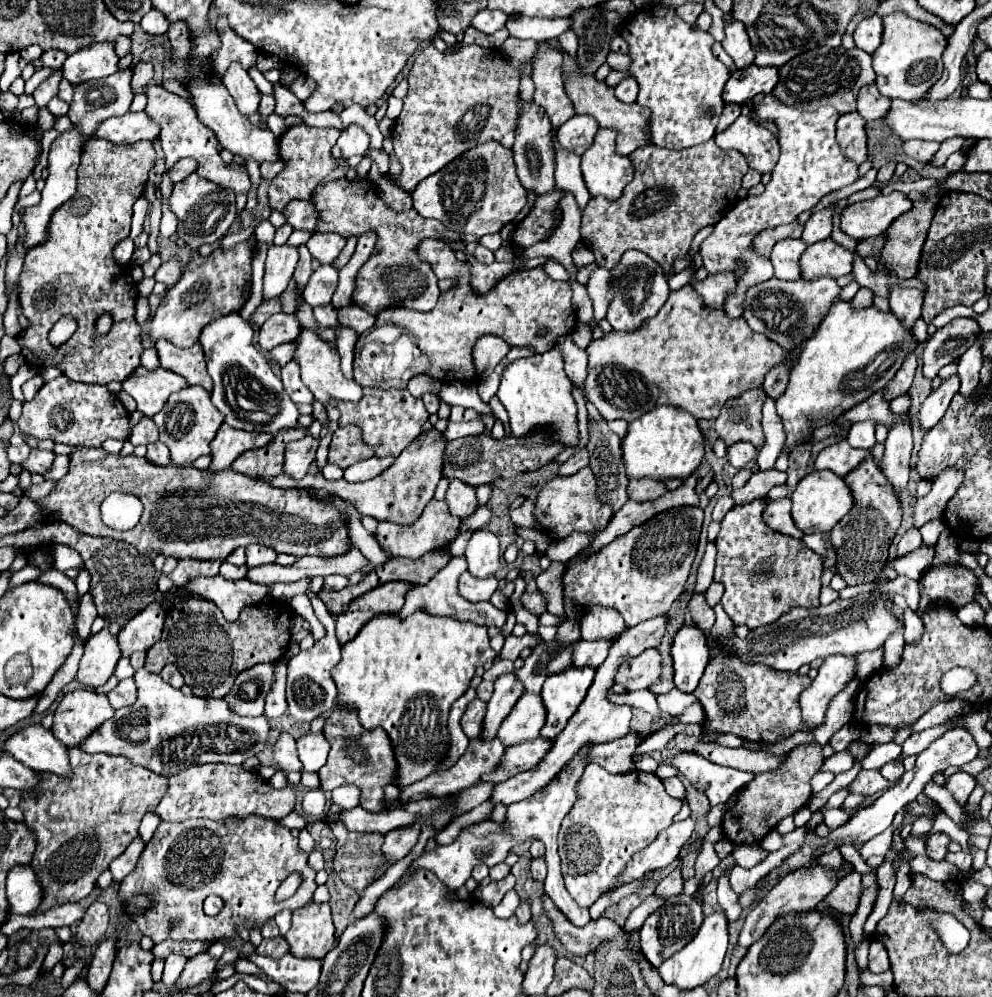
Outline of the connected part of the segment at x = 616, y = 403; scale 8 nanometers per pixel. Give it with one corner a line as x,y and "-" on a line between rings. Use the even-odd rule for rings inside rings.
690,284
678,292
670,292
668,302
660,308
658,316
654,316
654,320
648,320
638,332
630,334
610,332
600,340
592,340
586,352
588,352
588,378
586,378
588,400
598,408
598,412
606,420
622,418
626,422
640,418
658,404
678,406
698,420
714,420
718,418
720,408
728,398
734,398
752,388
760,388
764,376
774,366
790,360
786,350
782,350
766,336
754,332
744,318
726,320
726,316
722,316
722,310
706,306
702,296
696,294
696,290

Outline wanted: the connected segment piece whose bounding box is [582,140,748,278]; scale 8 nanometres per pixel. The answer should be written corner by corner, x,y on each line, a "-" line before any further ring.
712,140
678,152
650,144
632,152
630,160
634,160
636,174
624,194
614,202
594,196
586,204
582,240
594,252
600,268
612,270
622,254
634,248
658,262
666,278
670,278
674,260
686,258
696,232
704,226
714,226
726,214
730,200
738,198
748,164
738,150
720,150

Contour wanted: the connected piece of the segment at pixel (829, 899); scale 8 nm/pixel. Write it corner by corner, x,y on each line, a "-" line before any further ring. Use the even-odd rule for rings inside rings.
852,872
836,885
836,888
826,896
825,901
840,914
854,914
862,894
862,878
858,872

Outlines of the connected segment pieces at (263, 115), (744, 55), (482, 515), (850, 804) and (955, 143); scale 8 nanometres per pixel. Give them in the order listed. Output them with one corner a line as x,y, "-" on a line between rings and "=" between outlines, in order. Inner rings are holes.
260,94
260,106
258,106
260,120
266,122
272,112
274,112
274,98
272,96
266,96
266,94
=
734,20
732,24
726,24
726,38
722,40
722,46
734,58
738,68
748,68
750,64
754,64
754,50
742,22
=
488,504
480,506
472,516
462,520
459,527
459,534
465,531
475,531
487,524
492,517
492,509
=
848,794
848,798
844,800
844,804
840,806
840,810
846,810
846,812
850,812
850,810
856,810
864,800
866,800
868,796
864,796
864,794
=
953,137
942,142
934,160
930,163
930,165
935,167
944,165
951,154
962,149
964,142
965,139
962,137

